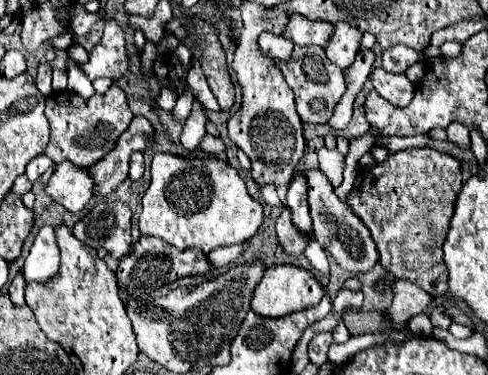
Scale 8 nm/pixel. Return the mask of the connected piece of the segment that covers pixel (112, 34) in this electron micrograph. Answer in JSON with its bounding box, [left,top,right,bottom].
[80,20,130,80]

